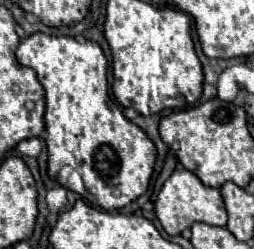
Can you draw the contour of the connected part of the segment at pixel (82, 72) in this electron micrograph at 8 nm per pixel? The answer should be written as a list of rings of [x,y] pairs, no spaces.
[[[34,33],[26,37],[16,49],[16,59],[20,65],[36,71],[38,81],[42,83],[46,95],[46,147],[48,147],[48,177],[58,185],[82,195],[90,203],[102,209],[122,209],[130,201],[146,193],[156,161],[156,147],[146,137],[146,133],[128,121],[120,107],[110,101],[106,67],[108,61],[94,41],[76,41],[74,37],[54,37],[44,33]]]

